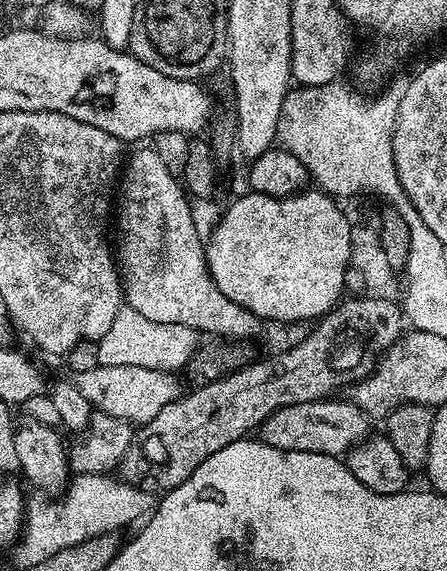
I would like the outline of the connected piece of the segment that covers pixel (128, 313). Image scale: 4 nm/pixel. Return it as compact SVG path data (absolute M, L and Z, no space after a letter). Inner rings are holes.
M122 304L103 338L98 342L102 366L146 366L146 370L176 372L187 365L200 344L199 333L177 323L150 322L138 310Z

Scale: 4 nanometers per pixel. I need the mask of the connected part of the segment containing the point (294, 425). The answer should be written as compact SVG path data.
M325 398L279 408L266 417L258 429L259 439L278 450L326 454L333 458L343 457L355 444L369 435L370 417L349 399Z

